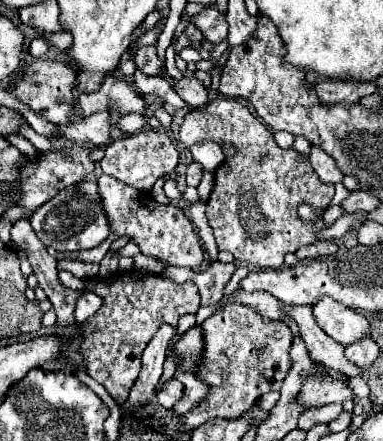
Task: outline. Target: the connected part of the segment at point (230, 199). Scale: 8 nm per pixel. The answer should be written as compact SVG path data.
M215 97L209 101L207 107L191 109L185 115L185 121L179 131L181 145L191 147L203 139L217 141L219 145L229 141L237 147L237 155L225 159L225 163L215 171L215 187L207 201L207 219L213 229L219 251L231 251L235 255L235 261L245 261L251 267L277 269L283 267L285 253L295 253L299 247L317 241L317 233L325 227L323 219L317 219L313 225L307 225L297 217L297 207L301 203L311 203L313 207L325 209L335 195L335 187L315 177L315 171L311 169L307 157L301 157L295 149L277 147L271 137L271 131L261 121L257 121L243 103L227 97Z

